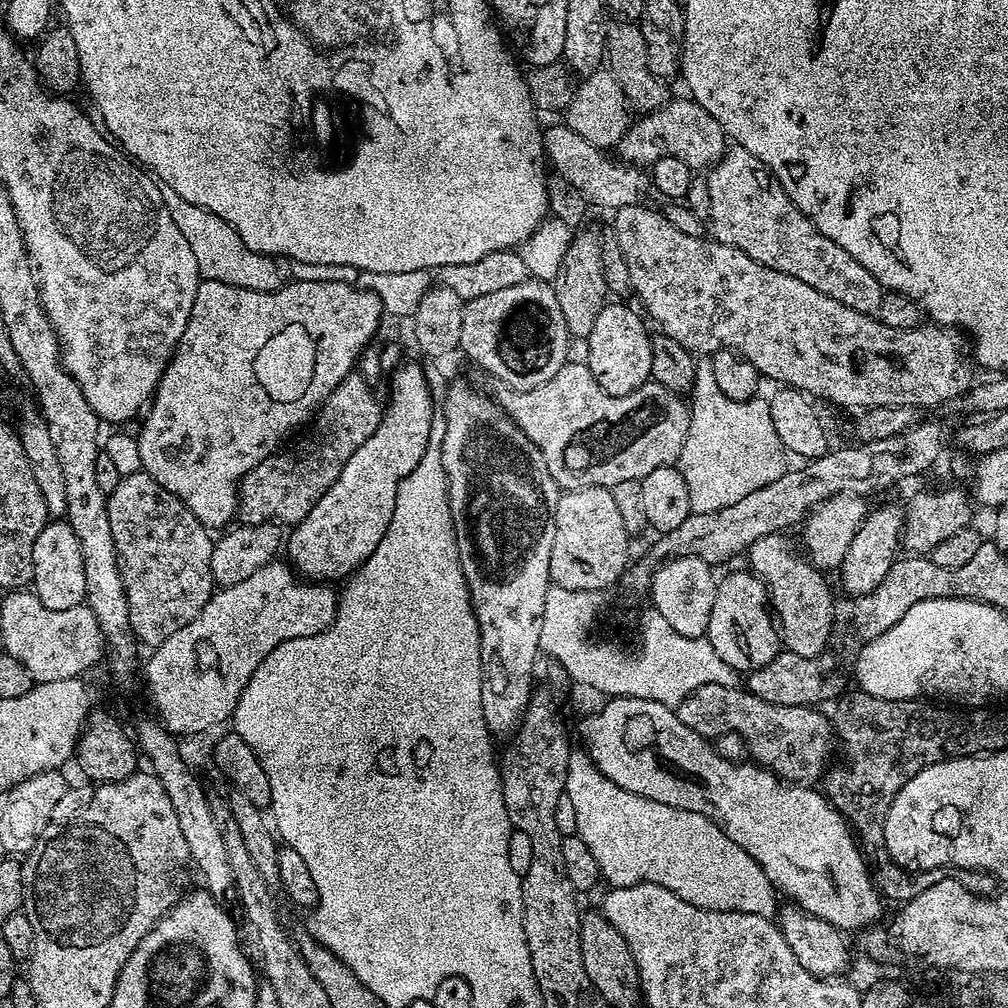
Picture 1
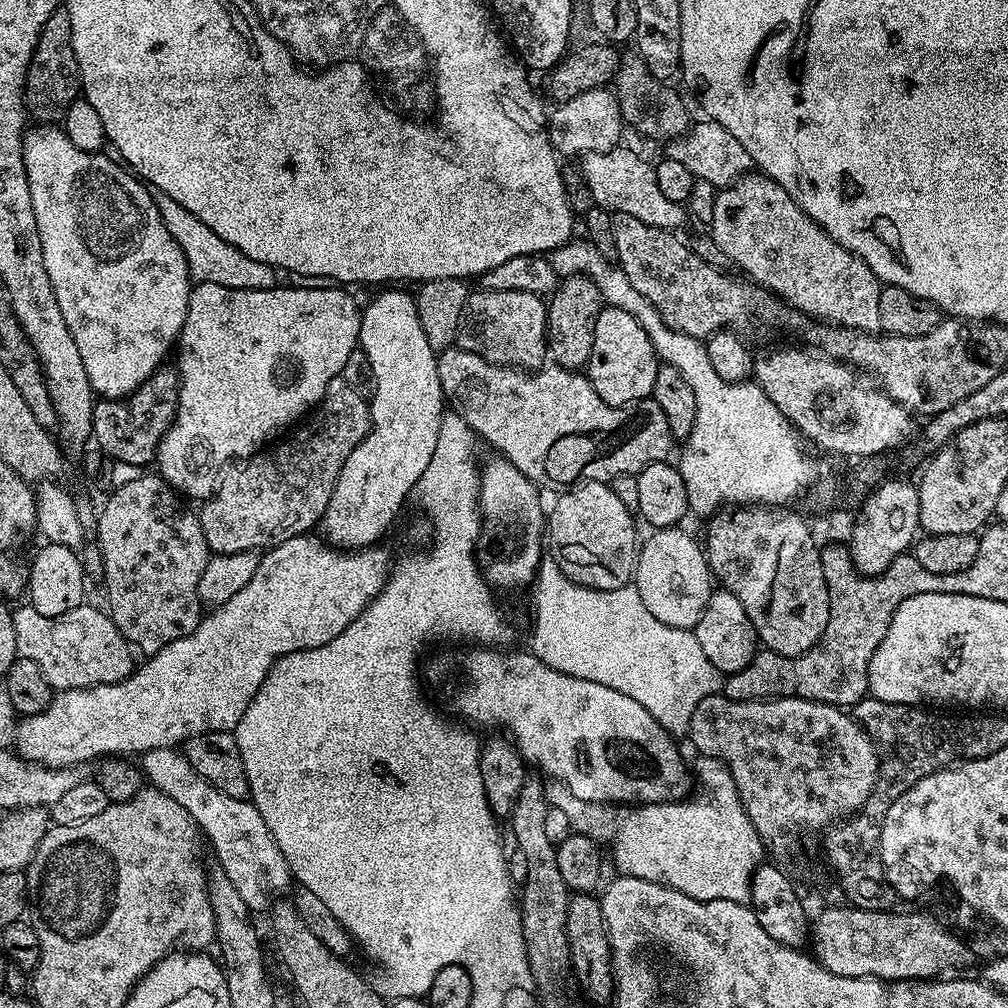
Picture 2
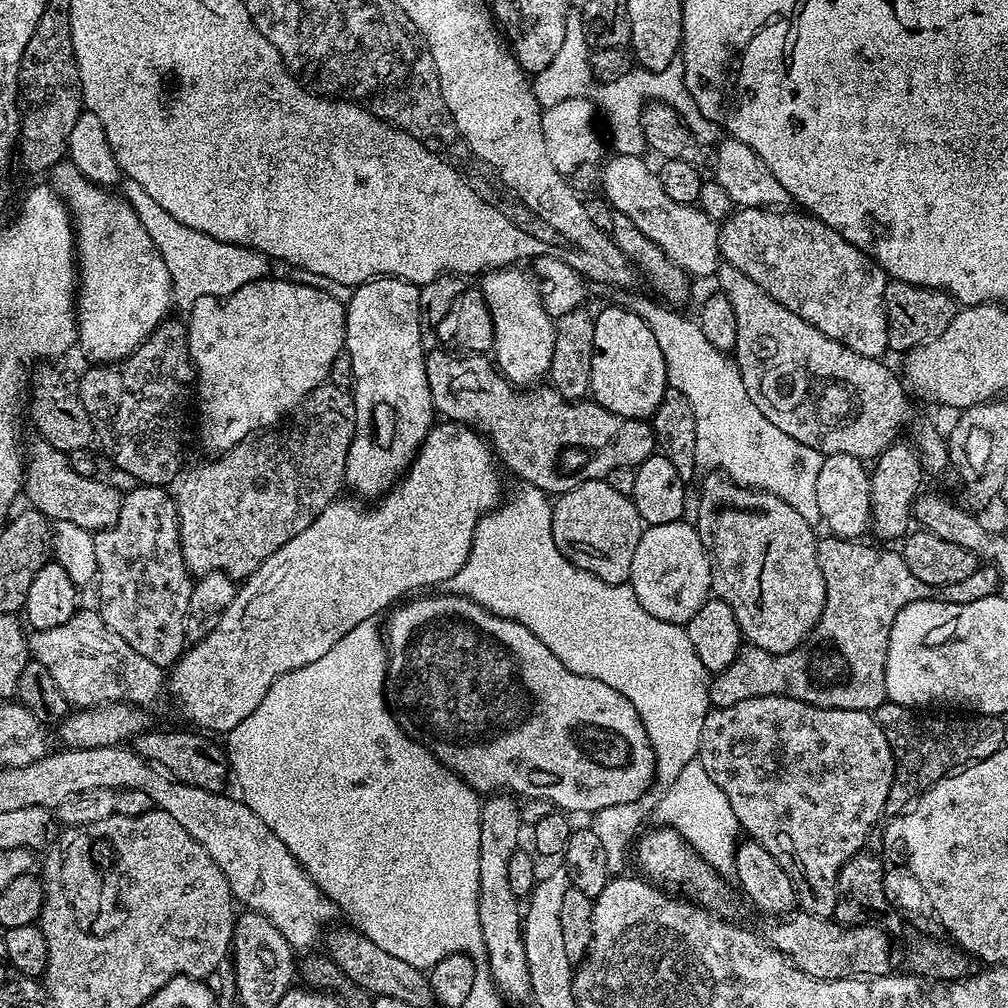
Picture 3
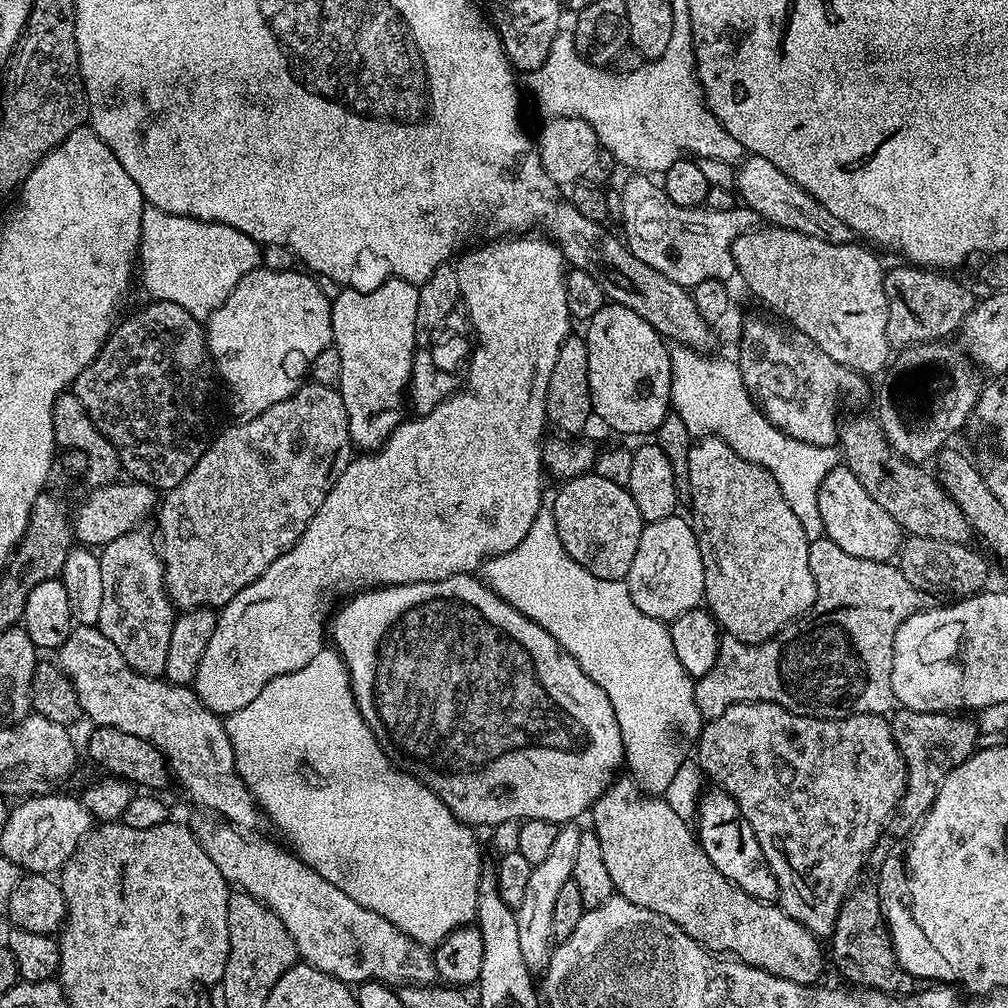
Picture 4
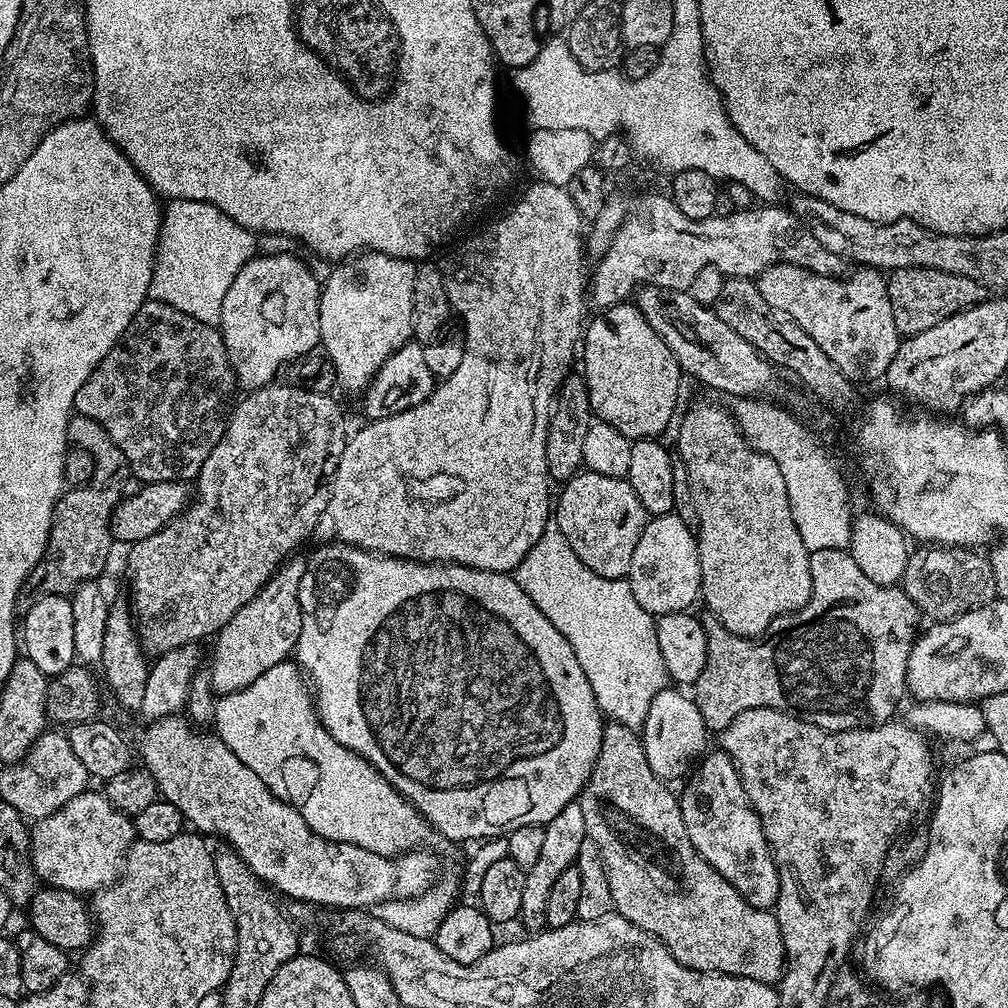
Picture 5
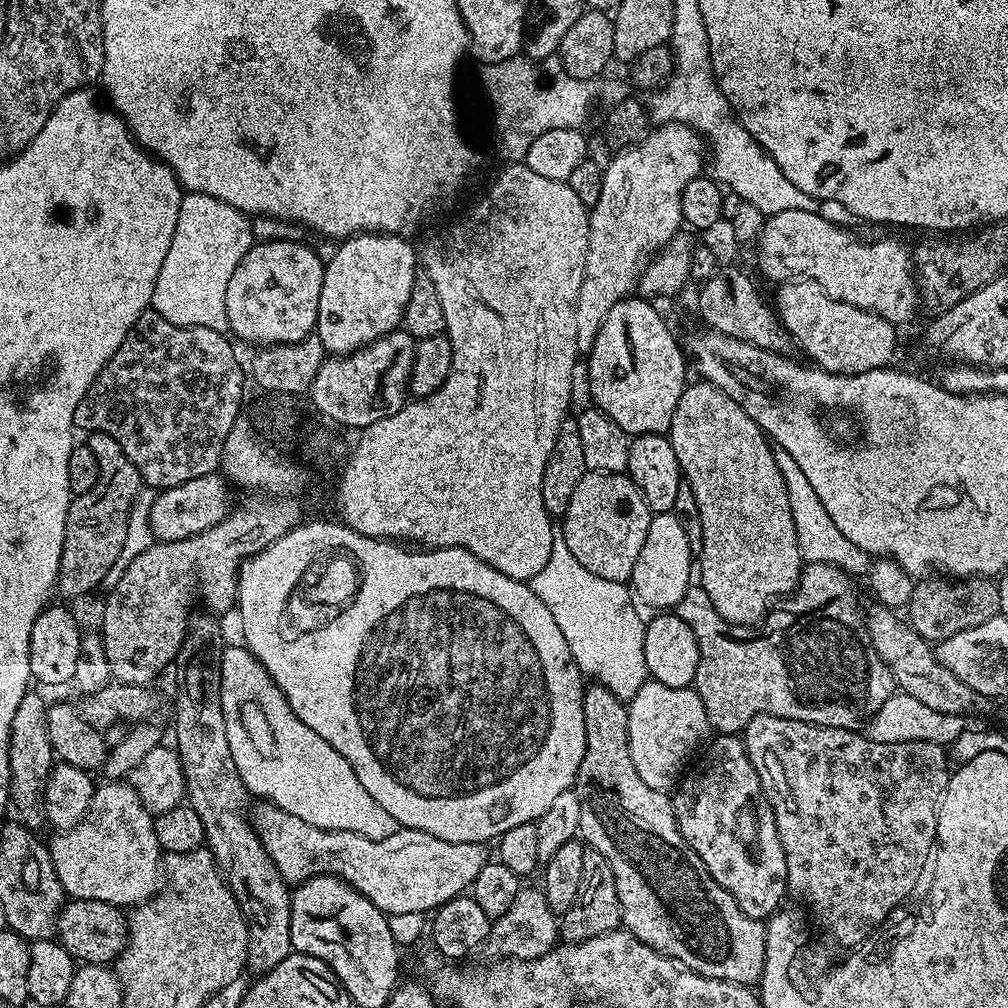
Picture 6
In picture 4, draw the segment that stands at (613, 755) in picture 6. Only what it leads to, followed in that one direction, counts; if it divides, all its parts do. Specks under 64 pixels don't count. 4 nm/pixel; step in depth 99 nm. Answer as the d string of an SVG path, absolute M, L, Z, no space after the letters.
M617 778L597 799L590 809L592 816L591 831L598 834L602 842L602 858L606 862L606 871L610 873L610 882L619 895L625 896L634 906L642 906L670 918L690 938L697 940L703 948L713 954L727 954L741 964L766 970L775 976L786 978L795 984L812 986L824 972L826 952L820 949L821 941L810 930L806 930L794 918L785 914L783 908L772 902L755 900L738 886L734 886L706 858L697 833L692 832L689 821L678 818L670 810L667 799L656 794L642 794L635 779Z

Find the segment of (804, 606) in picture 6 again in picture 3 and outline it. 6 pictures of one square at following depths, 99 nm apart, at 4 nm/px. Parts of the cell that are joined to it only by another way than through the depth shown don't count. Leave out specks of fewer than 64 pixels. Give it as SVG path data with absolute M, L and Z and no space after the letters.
M833 534L821 535L816 542L818 570L822 570L822 582L826 582L826 602L818 622L810 634L794 650L774 654L761 648L741 647L740 653L721 672L711 677L708 685L708 702L712 708L734 706L734 702L746 702L746 698L759 696L789 696L819 708L837 708L838 710L862 710L872 712L886 700L886 682L884 670L888 639L894 618L900 611L915 600L941 600L955 604L978 602L987 596L997 595L1002 581L992 566L977 566L970 578L946 586L934 586L922 582L906 566L903 555L896 552L879 552L877 545L862 544L859 539L844 539Z

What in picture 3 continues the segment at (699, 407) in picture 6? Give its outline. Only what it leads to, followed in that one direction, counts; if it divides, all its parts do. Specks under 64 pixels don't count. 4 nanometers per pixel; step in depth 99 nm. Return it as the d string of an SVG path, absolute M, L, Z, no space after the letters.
M716 470L709 471L705 476L708 477L700 484L700 501L696 504L696 516L700 519L700 524L697 523L695 529L698 538L702 538L702 546L710 558L712 592L719 599L725 600L730 606L730 610L734 610L734 618L740 627L740 635L751 647L761 648L774 654L783 654L783 652L794 650L810 634L810 630L818 622L826 602L826 582L822 582L822 570L818 570L818 558L816 557L818 536L817 533L812 533L814 532L813 525L808 524L796 509L786 506L786 502L782 502L782 498L778 498L774 494L764 492L760 488L746 488L743 484L736 484L729 476Z

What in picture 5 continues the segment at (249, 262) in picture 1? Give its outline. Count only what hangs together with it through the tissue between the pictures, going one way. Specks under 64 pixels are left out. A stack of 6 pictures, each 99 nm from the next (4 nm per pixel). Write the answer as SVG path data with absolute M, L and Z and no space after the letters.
M168 200L162 208L149 297L190 314L190 318L198 318L198 322L219 325L226 290L238 278L238 270L257 255L256 240L249 228L238 226L234 218L222 214L210 202Z

